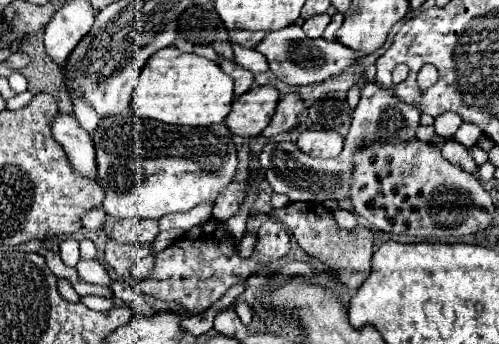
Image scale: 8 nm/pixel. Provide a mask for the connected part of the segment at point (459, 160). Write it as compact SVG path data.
M446 140L446 142L444 142L444 146L442 146L442 156L444 156L446 160L462 166L462 168L464 168L466 172L470 172L470 174L474 174L476 168L478 168L476 162L472 160L470 152L468 152L460 142L456 142L456 140Z

